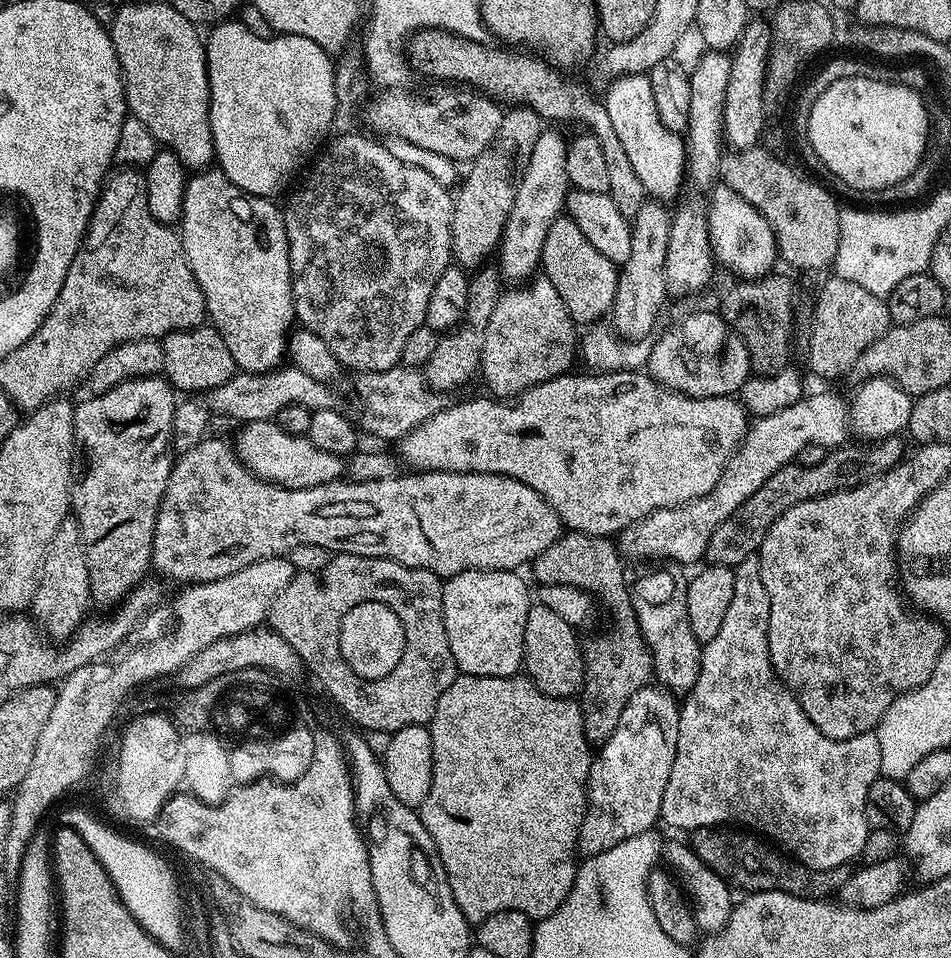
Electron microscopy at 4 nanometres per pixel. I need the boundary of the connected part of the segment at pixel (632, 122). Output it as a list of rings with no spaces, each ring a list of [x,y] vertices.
[[[647,75],[617,76],[607,88],[608,93],[602,96],[603,104],[645,193],[660,202],[675,201],[680,187],[686,184],[685,137],[662,126],[662,118],[658,118],[658,106],[654,106],[654,90]]]

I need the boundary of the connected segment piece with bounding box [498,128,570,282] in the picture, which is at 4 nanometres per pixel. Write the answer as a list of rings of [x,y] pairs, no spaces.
[[[550,128],[543,129],[534,145],[498,247],[498,268],[507,281],[525,281],[539,269],[546,232],[561,215],[570,191],[569,172],[566,170],[568,145],[568,138],[560,131]]]

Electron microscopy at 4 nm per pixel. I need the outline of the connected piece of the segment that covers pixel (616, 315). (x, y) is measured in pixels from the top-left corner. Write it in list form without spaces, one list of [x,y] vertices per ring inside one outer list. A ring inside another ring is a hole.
[[[646,202],[634,217],[630,238],[630,258],[619,269],[620,277],[610,313],[611,327],[626,340],[648,340],[657,331],[660,311],[670,300],[666,286],[666,246],[670,243],[672,218],[660,202]]]

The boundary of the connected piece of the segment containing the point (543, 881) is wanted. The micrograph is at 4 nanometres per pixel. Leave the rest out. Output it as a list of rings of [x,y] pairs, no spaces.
[[[517,674],[514,676],[465,676],[457,675],[454,682],[450,682],[450,690],[446,690],[446,694],[442,694],[442,698],[438,698],[438,706],[434,710],[434,718],[430,725],[432,734],[432,777],[430,778],[430,794],[426,794],[426,798],[420,804],[418,809],[420,820],[426,826],[426,830],[430,834],[430,838],[434,838],[434,846],[440,855],[440,864],[446,870],[448,881],[450,882],[450,890],[454,894],[454,902],[458,902],[458,910],[462,910],[462,914],[468,919],[469,925],[475,926],[481,924],[486,918],[490,918],[490,914],[498,914],[498,910],[518,910],[522,914],[526,914],[534,922],[545,920],[550,914],[554,914],[554,910],[558,910],[558,906],[564,904],[564,899],[570,894],[570,890],[574,886],[574,878],[578,867],[578,845],[580,842],[580,827],[584,821],[584,815],[588,809],[588,775],[592,769],[592,761],[594,759],[593,745],[589,744],[586,738],[586,730],[584,729],[584,715],[580,709],[579,703],[575,699],[565,698],[563,696],[547,696],[542,694],[542,690],[538,690],[538,686],[534,686],[534,682],[528,679],[527,675]]]

